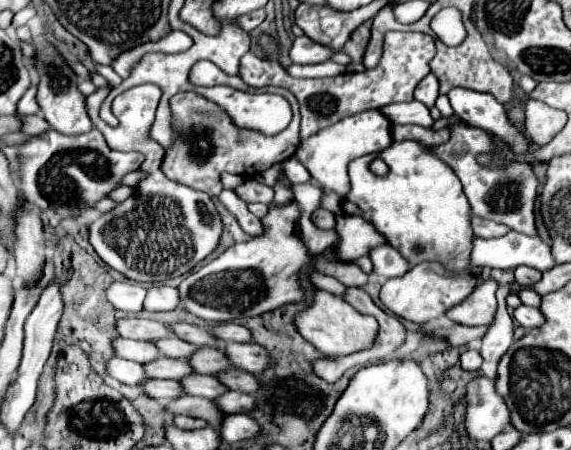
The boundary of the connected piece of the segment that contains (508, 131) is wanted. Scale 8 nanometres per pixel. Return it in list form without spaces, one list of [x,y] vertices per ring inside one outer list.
[[[453,88],[447,96],[453,112],[467,124],[491,132],[493,136],[503,140],[515,154],[527,154],[531,150],[531,140],[525,138],[523,130],[509,122],[505,106],[499,104],[491,94]]]

